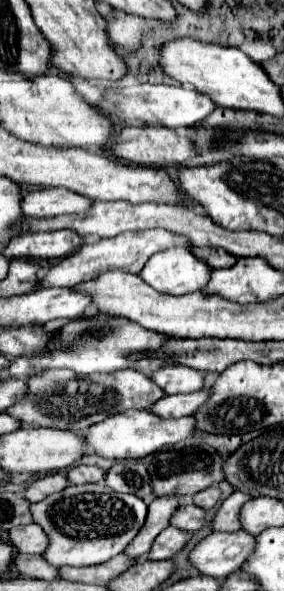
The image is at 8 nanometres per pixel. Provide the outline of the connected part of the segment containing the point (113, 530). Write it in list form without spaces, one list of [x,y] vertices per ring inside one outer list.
[[[82,484],[66,486],[62,492],[56,492],[36,504],[32,504],[32,520],[44,528],[48,534],[48,550],[44,550],[44,560],[52,566],[94,566],[106,562],[108,558],[120,554],[130,540],[140,532],[146,520],[146,504],[134,494],[118,494],[104,484]]]

